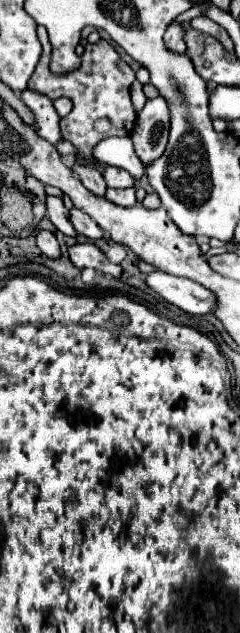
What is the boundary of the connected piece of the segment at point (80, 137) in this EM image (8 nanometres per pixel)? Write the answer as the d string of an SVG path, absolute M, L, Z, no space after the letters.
M37 26L37 34L39 34L39 40L41 40L41 44L43 44L43 56L41 56L41 60L39 60L39 64L37 64L35 72L33 72L33 76L31 76L31 80L29 80L29 88L31 88L31 90L37 90L37 92L41 92L41 94L45 94L45 96L51 96L51 100L55 100L55 98L59 98L59 96L67 96L67 98L71 98L71 100L73 100L73 112L70 112L69 115L60 120L59 126L61 134L67 142L71 142L71 144L79 150L79 154L81 154L87 162L97 164L97 162L93 160L93 156L91 156L91 150L93 150L93 146L95 146L97 142L101 142L103 138L109 138L109 136L129 136L129 134L131 134L131 128L133 128L133 124L135 124L135 110L133 110L133 104L131 104L129 88L131 88L133 80L135 80L135 72L129 68L129 64L125 64L125 62L121 60L121 56L115 52L115 48L113 48L107 40L103 40L103 38L101 38L99 42L95 42L95 44L87 44L87 46L85 46L83 62L81 62L81 66L79 66L77 70L73 70L73 72L65 72L65 74L53 74L53 72L49 70L49 38L47 38L47 30L45 30L43 26Z

